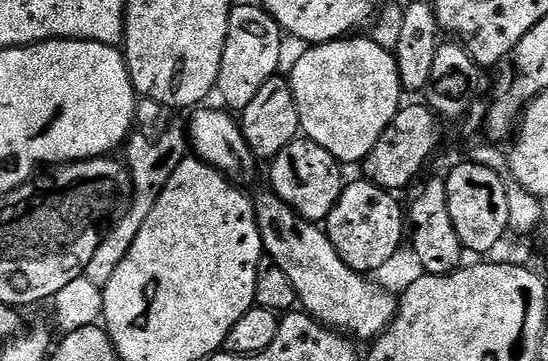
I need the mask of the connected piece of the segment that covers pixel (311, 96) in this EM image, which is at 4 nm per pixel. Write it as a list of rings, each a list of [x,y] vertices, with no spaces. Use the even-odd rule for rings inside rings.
[[[347,37],[326,44],[309,46],[296,61],[289,85],[300,113],[301,132],[311,141],[325,147],[340,164],[361,164],[402,107],[401,76],[395,54],[380,45],[375,38]]]

